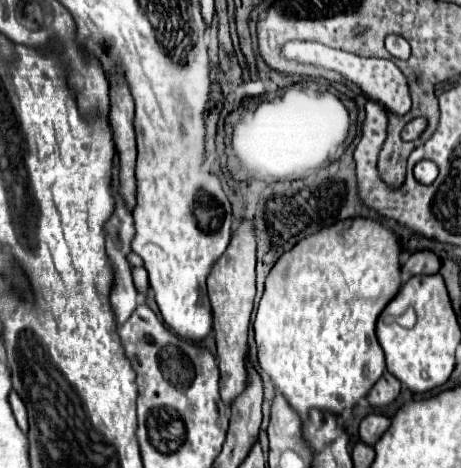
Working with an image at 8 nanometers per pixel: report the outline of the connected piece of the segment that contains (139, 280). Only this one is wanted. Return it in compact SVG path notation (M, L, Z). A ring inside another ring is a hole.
M133 267L134 284L143 296L147 296L149 290L148 274L144 267Z

